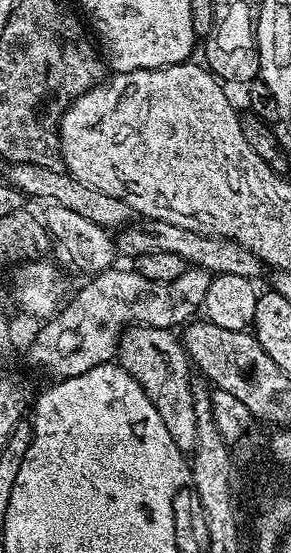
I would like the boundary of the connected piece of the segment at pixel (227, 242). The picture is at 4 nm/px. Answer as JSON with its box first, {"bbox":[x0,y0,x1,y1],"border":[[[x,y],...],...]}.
{"bbox":[117,220,264,279],"border":[[[143,220],[142,225],[131,223],[117,234],[117,252],[122,257],[137,259],[142,253],[152,251],[172,251],[172,255],[180,255],[187,266],[206,269],[211,275],[244,275],[251,279],[258,279],[264,270],[264,262],[248,247],[236,243],[227,237],[209,237],[196,231],[188,231],[188,227],[176,227],[172,223],[163,221]]]}

